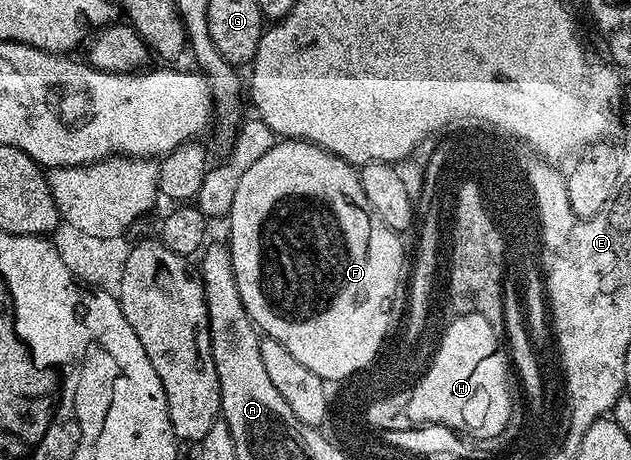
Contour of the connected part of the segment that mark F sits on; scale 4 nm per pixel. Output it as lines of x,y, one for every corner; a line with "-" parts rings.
278,139
270,151
265,152
248,171
244,172
228,216
230,223
230,241
228,248
232,259
232,271
236,279
236,287
240,291
242,305
248,311
251,321
258,326
265,336
276,339
276,343
284,343
308,371
316,371
327,383
340,383
344,379
342,373
350,373
350,369
358,369
358,365
366,365
374,349
378,349
378,341
382,341
382,333
386,333
386,325
390,325
390,309
400,304
398,292
403,292
408,281
408,265
406,269
406,249
402,246
403,238
393,233
389,227
372,211
372,203
364,196
364,187
360,187
359,170
350,162
340,159
327,149
321,149
310,141
297,139

